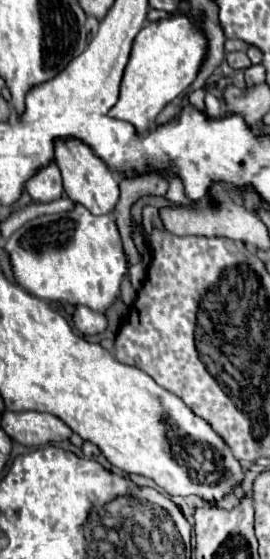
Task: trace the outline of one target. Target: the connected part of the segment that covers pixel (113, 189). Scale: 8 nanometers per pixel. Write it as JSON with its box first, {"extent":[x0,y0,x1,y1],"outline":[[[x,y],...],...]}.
{"extent":[53,139,119,215],"outline":[[[55,139],[53,141],[53,157],[63,177],[63,189],[71,201],[79,201],[85,205],[93,215],[111,213],[117,199],[119,199],[119,183],[115,181],[107,163],[93,153],[89,145],[81,139]]]}

